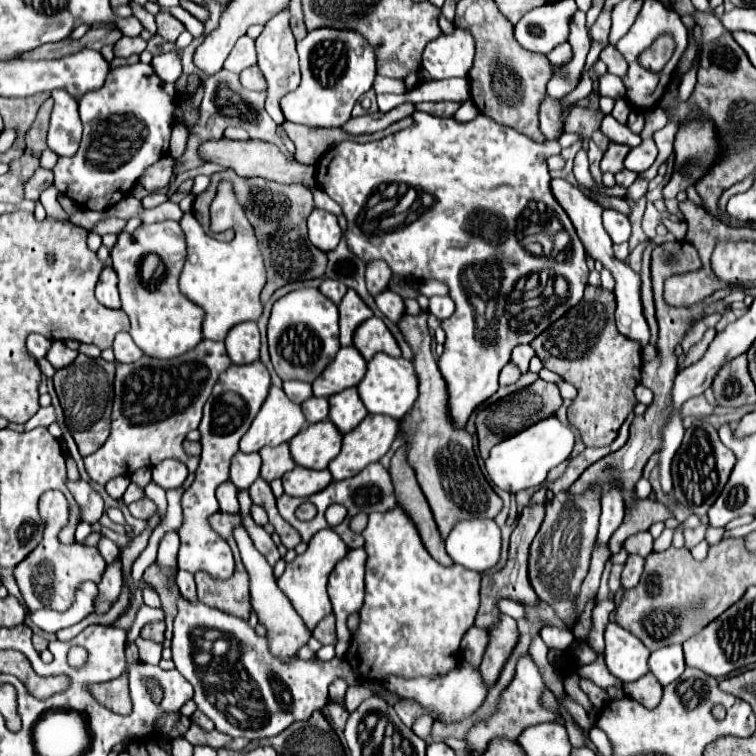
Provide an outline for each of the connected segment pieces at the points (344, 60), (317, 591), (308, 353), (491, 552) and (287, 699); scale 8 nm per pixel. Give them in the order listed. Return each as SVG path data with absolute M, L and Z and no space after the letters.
M313 29L305 39L297 43L297 55L301 63L301 85L281 99L285 119L307 127L343 127L351 119L351 109L357 99L367 93L377 75L375 71L375 49L363 39L361 33L349 29Z
M323 529L313 535L303 555L297 555L291 563L287 563L285 573L279 577L277 585L287 595L287 599L291 601L293 609L299 613L303 623L319 623L323 617L333 613L327 595L327 577L345 555L347 555L347 545L339 539L339 535L333 529Z
M295 289L273 303L267 327L269 353L277 375L283 381L299 379L313 383L339 351L337 305L319 289Z
M463 519L445 539L449 557L467 569L485 573L501 555L501 531L493 519Z
M179 597L177 601L179 613L175 617L175 629L173 629L173 663L177 671L183 673L183 677L193 685L197 703L197 709L203 711L213 723L215 729L229 735L229 737L245 737L245 739L263 739L263 737L275 737L285 727L289 727L295 721L307 721L313 711L323 709L327 705L327 687L333 679L343 677L349 685L359 683L359 679L353 675L351 667L347 667L347 661L335 657L331 661L301 661L299 657L293 657L291 663L281 663L277 657L273 657L267 651L267 639L259 637L255 629L249 627L247 621L239 617L231 617L219 609L213 609L201 601L187 603L187 599Z

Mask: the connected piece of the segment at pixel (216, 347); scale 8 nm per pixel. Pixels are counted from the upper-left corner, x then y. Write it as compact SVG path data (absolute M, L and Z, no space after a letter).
M203 339L195 349L187 351L185 355L179 355L173 359L141 357L137 363L131 363L131 365L115 363L115 399L113 399L113 413L111 413L111 433L107 441L103 443L103 447L99 447L95 453L83 459L87 475L95 483L105 485L113 477L131 475L133 471L141 467L155 467L157 463L165 459L177 459L189 469L189 473L193 473L195 467L199 465L199 459L185 455L181 443L189 431L197 429L203 405L207 397L211 395L211 389L219 379L219 373L225 371L229 365L231 365L231 359L227 357L225 343L207 341L207 339Z

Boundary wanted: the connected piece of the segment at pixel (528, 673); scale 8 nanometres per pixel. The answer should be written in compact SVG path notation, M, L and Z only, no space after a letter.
M531 655L521 657L519 663L517 663L517 675L515 675L515 679L511 681L511 685L509 685L509 687L503 691L503 695L501 695L499 711L497 711L493 717L489 717L487 721L479 721L479 723L475 723L475 725L469 729L469 733L467 733L467 747L469 747L471 751L483 753L485 747L489 745L489 741L495 739L495 737L517 739L525 727L537 725L537 723L543 723L543 721L553 721L557 715L551 713L551 711L547 711L547 709L543 709L543 707L539 705L543 689L545 689L543 677L541 677L537 665L533 663Z

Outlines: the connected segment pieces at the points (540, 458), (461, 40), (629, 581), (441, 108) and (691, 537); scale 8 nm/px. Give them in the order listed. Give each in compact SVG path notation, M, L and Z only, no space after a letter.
M553 415L549 419L543 419L535 425L531 425L529 429L517 433L515 437L509 437L509 439L497 443L491 449L489 457L485 459L485 469L489 473L489 479L499 489L505 489L509 493L539 487L547 479L547 473L569 457L573 445L575 445L573 429L569 425L563 425Z
M455 27L451 35L441 35L431 41L423 53L423 69L433 75L433 79L447 77L467 77L473 65L475 41L471 33Z
M629 555L625 567L623 567L623 575L621 575L621 585L623 589L631 589L639 583L641 575L643 575L643 565L645 565L645 559L643 557L637 557L637 555Z
M437 101L437 103L417 103L415 109L417 111L427 111L433 115L441 115L441 117L453 117L455 111L459 109L461 103L453 103L453 101Z
M699 525L697 529L685 529L685 531L683 531L683 533L685 533L685 547L687 547L687 549L693 549L699 541L703 541L705 529L707 529L707 525Z

